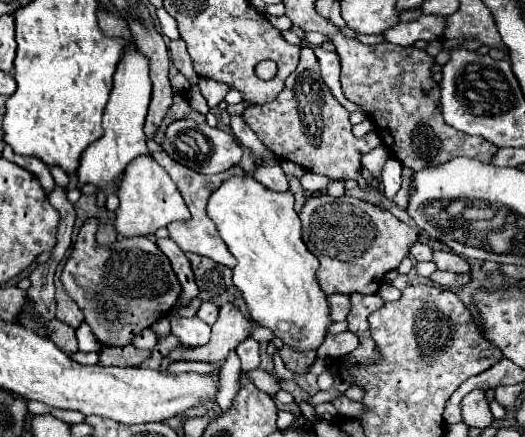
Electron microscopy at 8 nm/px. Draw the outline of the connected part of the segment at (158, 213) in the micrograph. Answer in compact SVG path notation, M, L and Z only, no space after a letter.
M140 155L126 167L118 197L120 197L120 207L116 211L114 229L122 237L154 235L156 229L166 227L172 221L188 221L190 219L190 211L188 211L186 203L182 201L178 187L170 179L170 175L150 155Z

